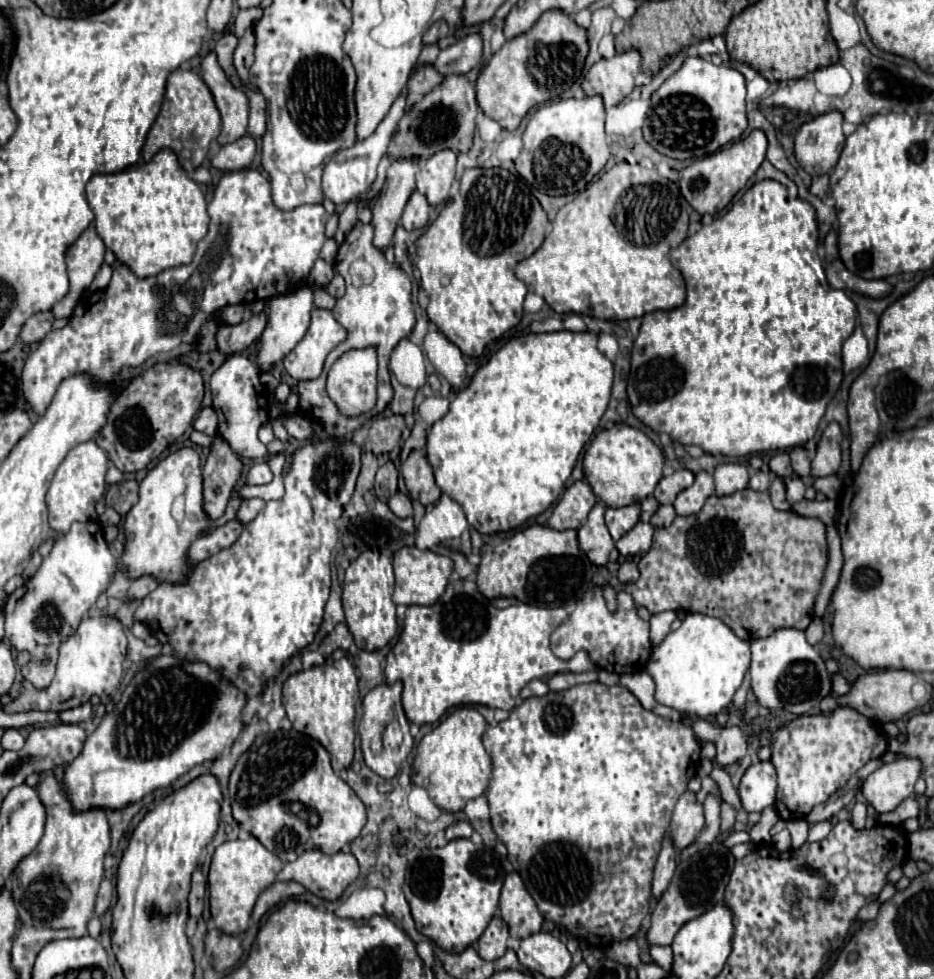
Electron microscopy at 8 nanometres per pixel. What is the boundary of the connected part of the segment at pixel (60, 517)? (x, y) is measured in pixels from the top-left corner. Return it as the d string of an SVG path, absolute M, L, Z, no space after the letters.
M86 441L78 447L74 447L64 463L58 467L52 483L50 483L50 489L46 493L46 505L48 505L48 513L50 513L50 527L58 533L58 535L64 535L70 525L74 521L94 521L98 519L96 517L96 511L94 511L94 505L96 501L100 501L104 497L104 491L106 491L106 471L108 471L108 465L110 465L110 459L108 455L94 443L94 441Z

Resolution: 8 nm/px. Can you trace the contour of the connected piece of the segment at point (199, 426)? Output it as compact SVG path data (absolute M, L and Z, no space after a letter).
M206 407L198 413L196 421L194 421L194 429L196 431L202 431L206 435L216 435L216 429L218 429L218 417L214 413L212 407Z

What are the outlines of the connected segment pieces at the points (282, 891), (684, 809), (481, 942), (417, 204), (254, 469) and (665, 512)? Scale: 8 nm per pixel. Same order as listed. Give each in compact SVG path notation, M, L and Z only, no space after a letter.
M276 881L274 885L270 885L270 887L258 897L258 901L256 901L256 905L254 905L254 911L252 911L252 919L254 919L254 921L260 921L262 915L268 913L274 905L278 905L278 903L292 897L299 896L304 892L304 887L295 881Z
M686 791L674 807L672 823L668 829L674 839L674 847L678 851L690 847L700 835L702 827L704 827L704 809L696 801L696 795L692 791Z
M494 917L478 939L478 955L486 961L496 961L506 953L506 939L508 925L500 917Z
M414 191L408 199L408 205L406 205L404 215L402 215L402 227L406 231L422 229L428 223L430 209L432 207L430 207L428 199L424 199L424 195L420 195L420 191Z
M266 461L252 465L248 475L246 475L248 485L264 485L264 483L270 483L270 481L272 481L272 471L270 471Z
M660 505L660 509L652 515L650 523L654 527L668 527L674 521L674 517L676 517L676 511L672 505Z

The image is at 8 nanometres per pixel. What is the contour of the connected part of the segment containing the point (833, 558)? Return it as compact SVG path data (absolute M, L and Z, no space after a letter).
M830 525L826 529L826 535L828 535L828 565L826 565L826 571L824 571L822 587L820 587L820 591L816 595L816 603L814 603L814 615L816 617L824 615L824 609L830 601L832 591L838 585L838 577L840 577L840 571L842 571L842 549L840 549L838 531Z

